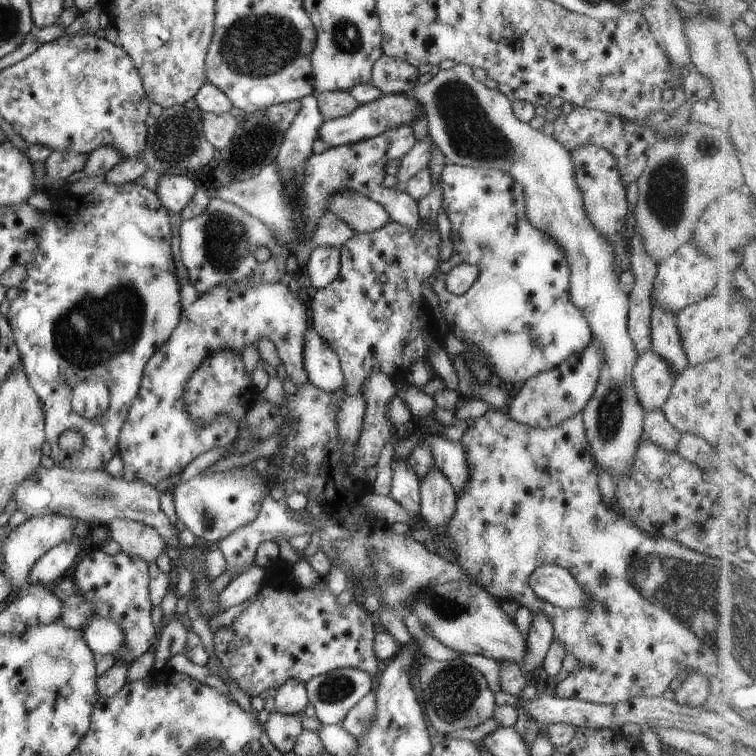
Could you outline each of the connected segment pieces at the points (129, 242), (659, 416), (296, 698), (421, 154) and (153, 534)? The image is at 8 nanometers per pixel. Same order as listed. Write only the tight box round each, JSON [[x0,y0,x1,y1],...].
[[6,181,182,471],[643,409,681,453],[274,679,309,715],[392,136,432,193],[108,518,167,563]]

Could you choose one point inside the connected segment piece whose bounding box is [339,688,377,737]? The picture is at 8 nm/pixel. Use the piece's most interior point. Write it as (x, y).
(357, 721)

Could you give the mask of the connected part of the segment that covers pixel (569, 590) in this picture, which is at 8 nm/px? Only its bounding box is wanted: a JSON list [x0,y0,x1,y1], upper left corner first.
[529,565,591,609]

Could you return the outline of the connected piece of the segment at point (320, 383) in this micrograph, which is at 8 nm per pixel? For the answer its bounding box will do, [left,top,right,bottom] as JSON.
[303,324,345,392]

